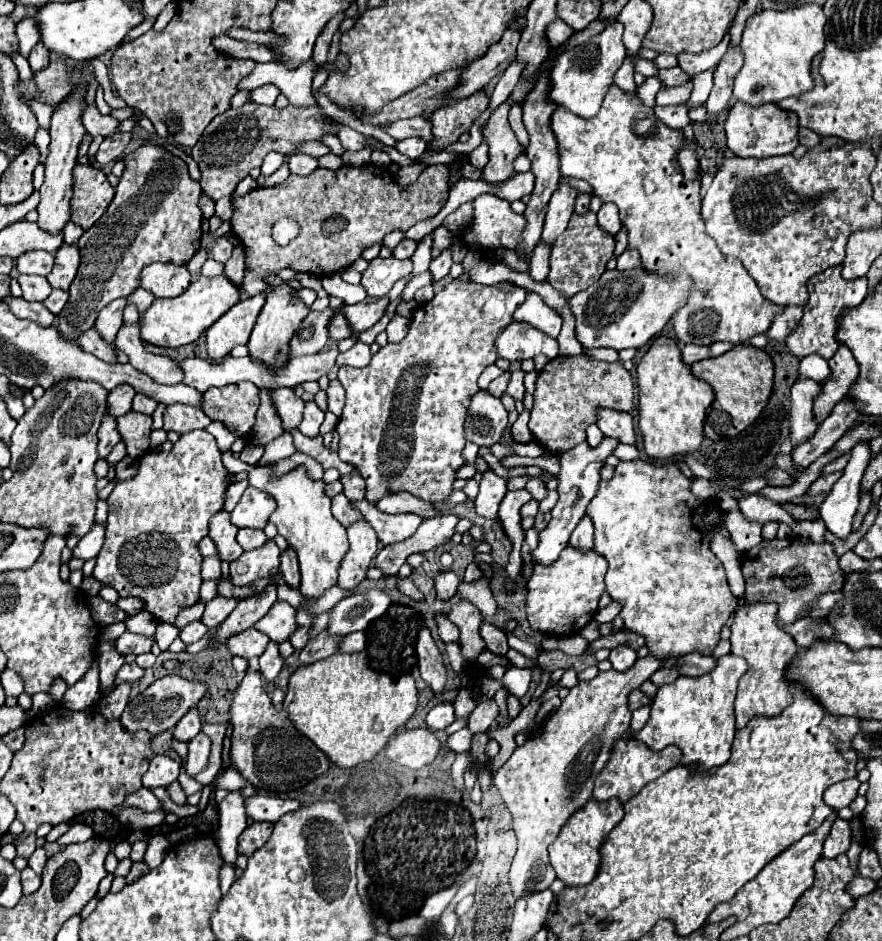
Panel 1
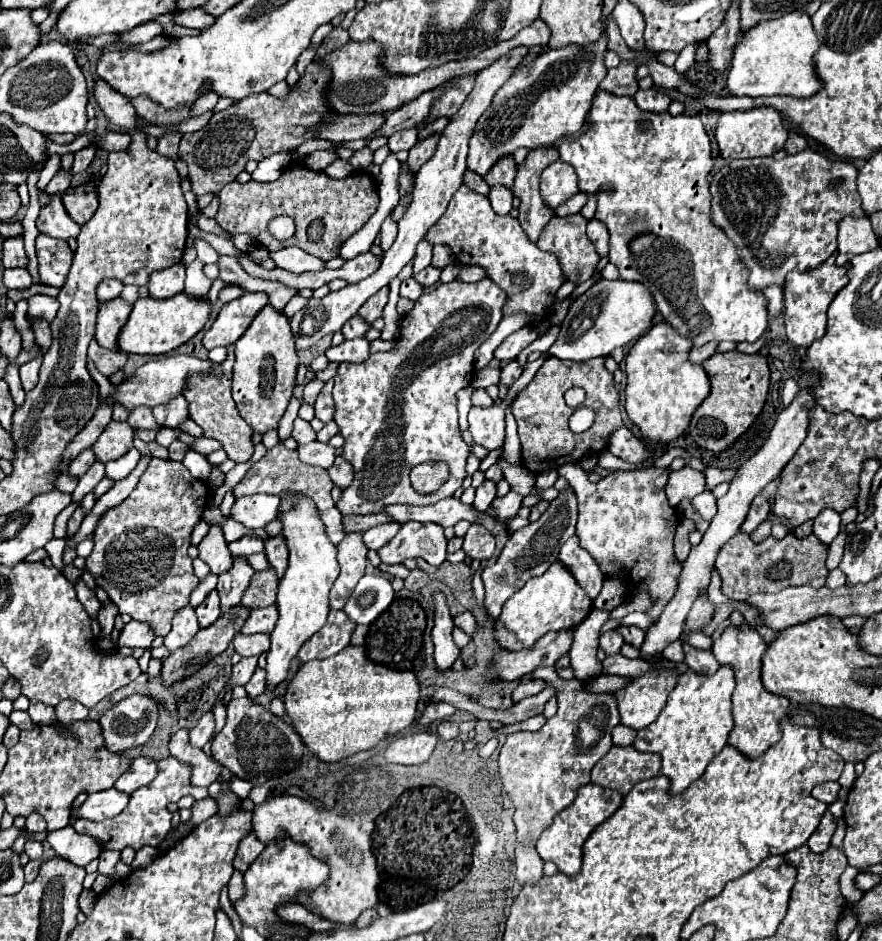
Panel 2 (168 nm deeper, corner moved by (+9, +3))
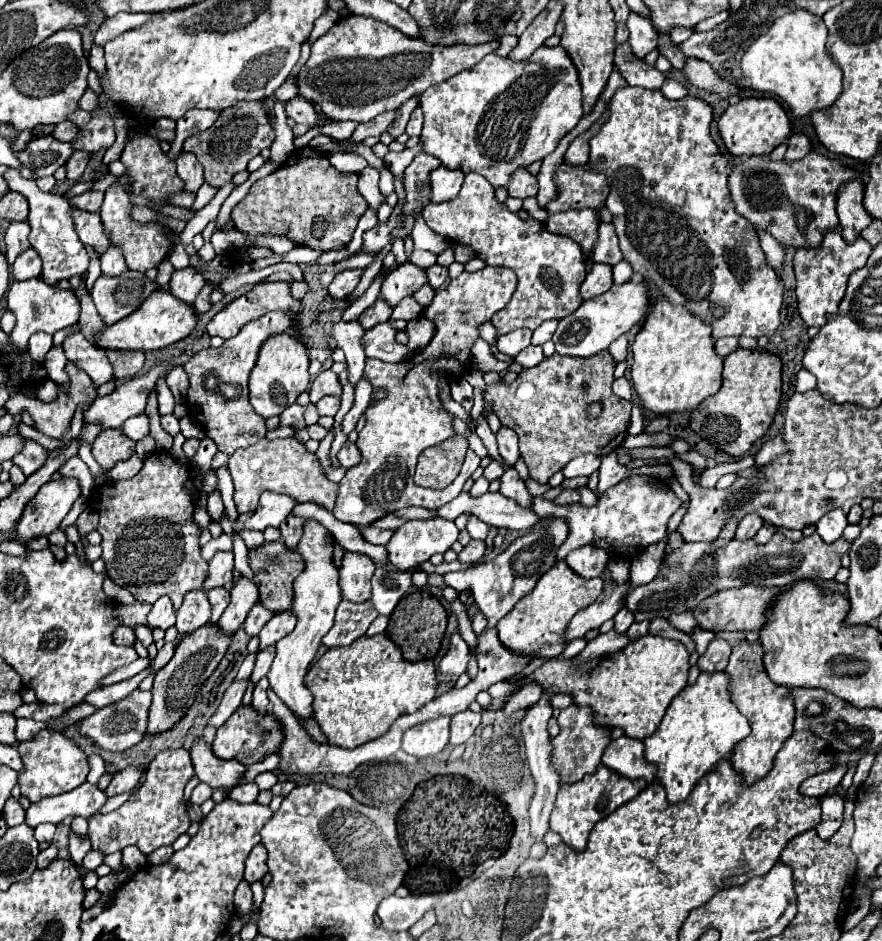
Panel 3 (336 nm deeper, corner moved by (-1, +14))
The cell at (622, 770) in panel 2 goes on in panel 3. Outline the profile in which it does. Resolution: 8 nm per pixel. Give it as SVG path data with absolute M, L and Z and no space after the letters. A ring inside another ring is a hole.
M630 736L612 740L602 756L602 764L632 780L642 778L650 784L656 778L656 764L644 758L644 742Z

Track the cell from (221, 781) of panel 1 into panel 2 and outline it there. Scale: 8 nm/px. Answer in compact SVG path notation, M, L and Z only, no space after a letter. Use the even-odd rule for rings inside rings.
M232 777L232 781L230 781L230 787L232 787L232 791L240 797L240 799L246 799L248 795L250 795L250 791L252 791L252 783L246 783L246 781L242 781L242 779L238 779L238 777Z

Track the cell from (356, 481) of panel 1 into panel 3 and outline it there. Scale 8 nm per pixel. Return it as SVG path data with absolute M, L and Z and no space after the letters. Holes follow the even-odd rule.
M346 442L346 446L338 452L338 460L340 460L342 468L344 468L344 470L348 470L348 468L354 468L356 464L360 464L362 456L360 456L360 450L356 448L356 444Z

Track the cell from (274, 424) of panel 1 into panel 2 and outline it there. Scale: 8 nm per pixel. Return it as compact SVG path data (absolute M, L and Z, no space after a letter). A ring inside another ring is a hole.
M272 305L260 311L252 325L246 329L246 333L236 341L236 363L234 363L234 379L232 379L232 397L240 411L240 417L254 429L254 433L266 433L268 429L276 429L280 417L284 415L292 393L294 393L294 381L296 381L296 369L298 369L298 355L294 347L294 337L290 331L290 321L280 311L276 311Z

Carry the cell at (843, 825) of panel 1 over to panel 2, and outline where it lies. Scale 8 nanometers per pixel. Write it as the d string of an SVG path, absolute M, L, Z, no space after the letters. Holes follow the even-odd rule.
M826 811L824 817L822 817L822 821L820 821L820 825L818 825L818 829L810 835L808 847L810 847L814 853L826 851L826 849L830 847L830 839L832 839L832 835L834 835L834 829L836 829L836 819L834 819L834 815L832 815L830 811Z

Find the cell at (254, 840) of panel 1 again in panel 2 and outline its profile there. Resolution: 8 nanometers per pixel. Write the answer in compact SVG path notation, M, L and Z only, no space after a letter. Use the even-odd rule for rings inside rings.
M254 833L246 835L240 841L240 847L238 847L238 853L236 853L236 859L234 859L234 869L246 871L250 867L250 863L254 863L254 859L258 859L262 849L264 849L264 843L258 841Z

